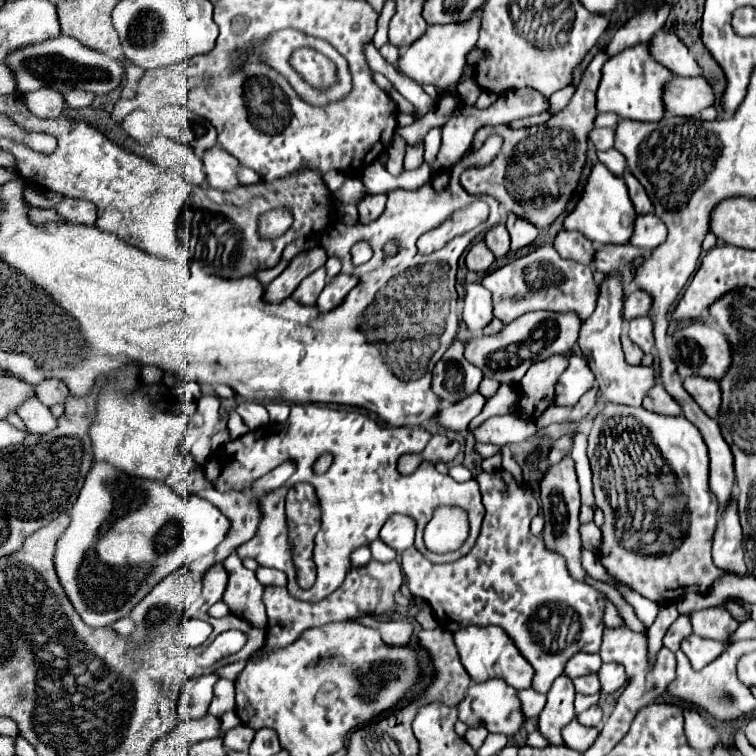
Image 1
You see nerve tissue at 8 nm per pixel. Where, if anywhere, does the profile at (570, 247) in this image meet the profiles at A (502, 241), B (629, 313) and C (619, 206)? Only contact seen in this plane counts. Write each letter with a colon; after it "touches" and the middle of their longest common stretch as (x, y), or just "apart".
A: apart
B: apart
C: touches (581, 234)

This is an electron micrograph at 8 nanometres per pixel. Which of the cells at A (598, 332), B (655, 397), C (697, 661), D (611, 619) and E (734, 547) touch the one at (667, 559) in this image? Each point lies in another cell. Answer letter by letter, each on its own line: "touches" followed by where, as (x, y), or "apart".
A: touches (623, 404)
B: touches (658, 412)
C: apart
D: apart
E: touches (712, 546)

